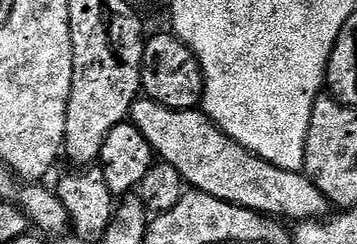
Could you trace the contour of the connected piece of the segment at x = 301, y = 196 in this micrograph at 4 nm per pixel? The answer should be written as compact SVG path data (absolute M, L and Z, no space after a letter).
M147 98L132 104L130 122L150 142L153 153L163 163L174 166L189 189L205 192L222 202L237 204L261 216L307 222L329 215L328 199L301 172L279 169L230 138L203 111L167 108Z

